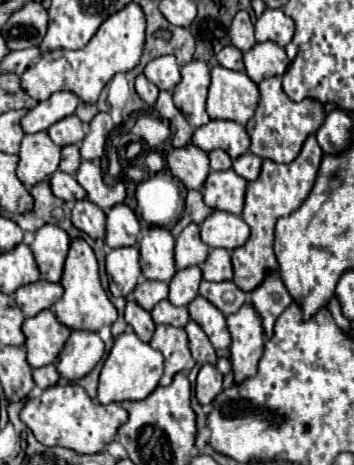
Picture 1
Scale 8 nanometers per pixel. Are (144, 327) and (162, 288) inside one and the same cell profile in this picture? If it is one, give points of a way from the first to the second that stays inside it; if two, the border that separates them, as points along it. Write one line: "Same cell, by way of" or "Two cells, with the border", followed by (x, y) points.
Two cells, with the border (131, 298), (135, 299), (137, 301), (137, 304), (139, 304), (141, 308), (150, 311)

